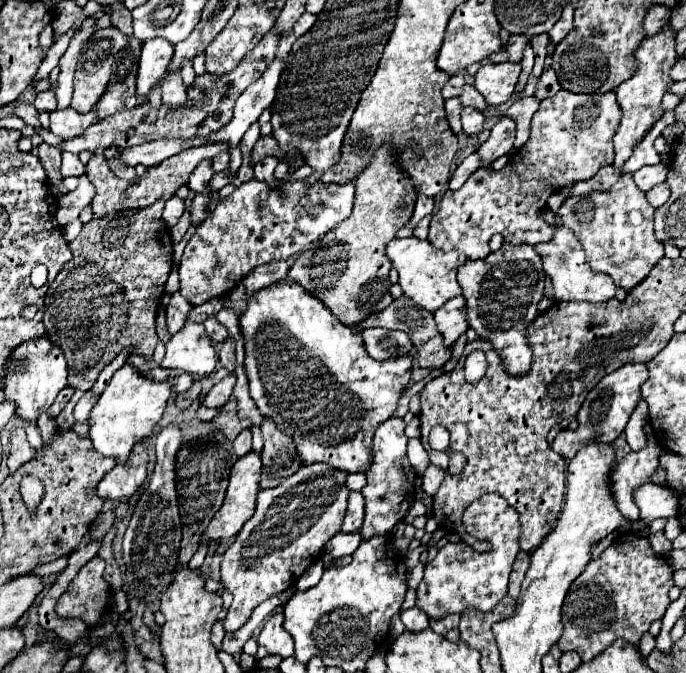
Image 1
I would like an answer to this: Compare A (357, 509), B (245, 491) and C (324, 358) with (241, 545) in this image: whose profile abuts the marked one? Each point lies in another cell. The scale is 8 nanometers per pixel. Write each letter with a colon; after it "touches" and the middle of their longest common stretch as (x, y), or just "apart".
A: touches (345, 512)
B: touches (249, 518)
C: touches (327, 465)

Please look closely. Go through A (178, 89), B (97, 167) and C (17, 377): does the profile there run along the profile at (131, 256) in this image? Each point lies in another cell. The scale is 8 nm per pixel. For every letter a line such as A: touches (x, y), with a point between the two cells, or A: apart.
A: apart
B: touches (131, 208)
C: touches (63, 355)

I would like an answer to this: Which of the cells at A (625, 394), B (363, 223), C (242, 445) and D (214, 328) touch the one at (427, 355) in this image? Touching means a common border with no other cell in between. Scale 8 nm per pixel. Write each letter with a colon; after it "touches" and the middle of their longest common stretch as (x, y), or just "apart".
A: apart
B: touches (374, 313)
C: apart
D: apart

